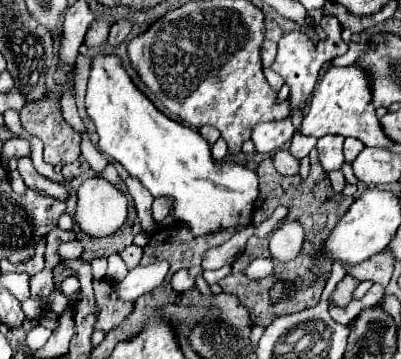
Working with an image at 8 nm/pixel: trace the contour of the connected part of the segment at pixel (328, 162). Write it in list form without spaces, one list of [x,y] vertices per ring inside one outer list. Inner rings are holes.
[[[323,136],[317,140],[319,160],[325,172],[339,170],[343,164],[343,136]]]

